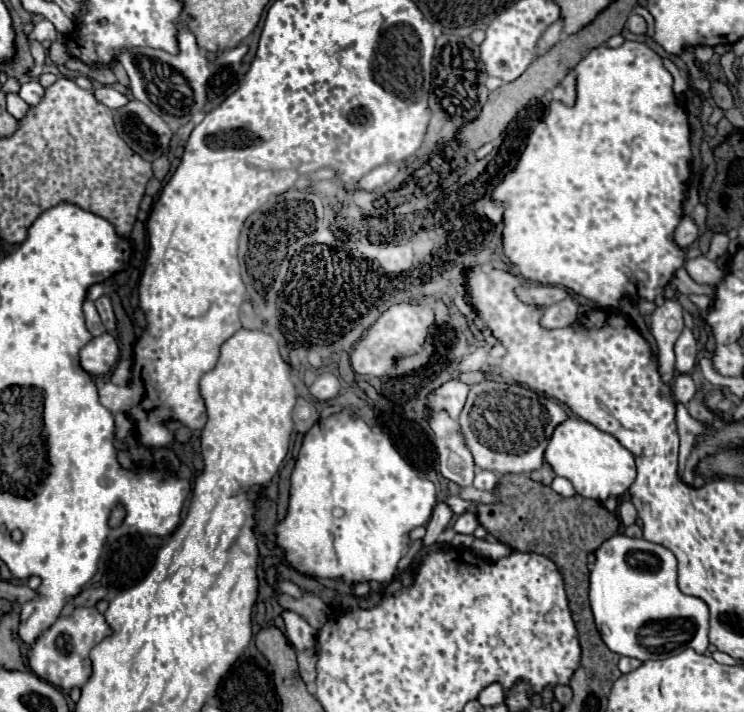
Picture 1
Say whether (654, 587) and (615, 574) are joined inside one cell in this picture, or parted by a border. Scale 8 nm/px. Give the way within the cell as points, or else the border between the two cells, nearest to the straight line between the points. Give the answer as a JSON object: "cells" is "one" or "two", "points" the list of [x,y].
{"cells":"one","points":[[635,582]]}

